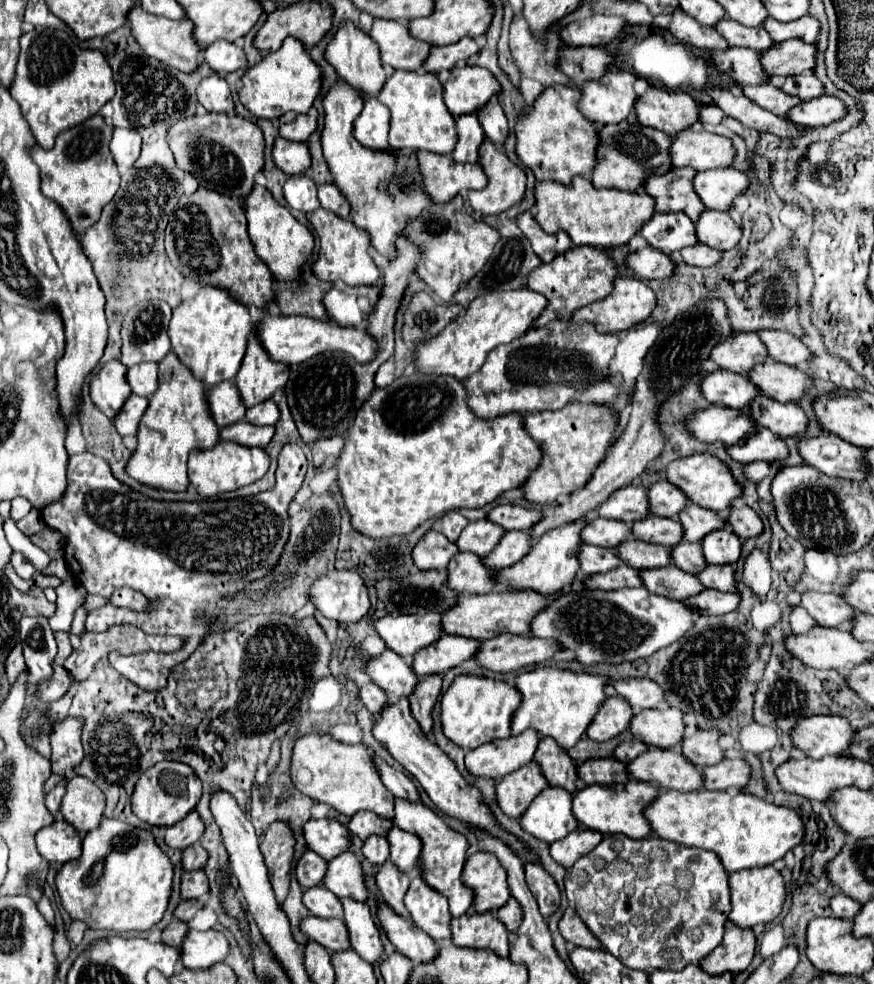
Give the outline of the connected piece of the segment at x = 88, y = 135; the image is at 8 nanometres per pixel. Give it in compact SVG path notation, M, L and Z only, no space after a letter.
M95 114L83 124L59 132L51 150L43 150L41 146L31 148L31 156L41 170L41 192L65 210L73 230L93 226L99 220L101 208L113 200L115 192L119 190L119 172L109 152L111 136L113 128L101 114Z

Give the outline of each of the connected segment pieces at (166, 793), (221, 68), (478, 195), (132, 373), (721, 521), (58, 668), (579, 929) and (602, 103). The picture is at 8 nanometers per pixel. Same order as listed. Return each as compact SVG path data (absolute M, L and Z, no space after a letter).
M163 760L145 772L139 782L135 784L135 792L131 798L133 812L147 824L153 826L173 826L177 820L183 820L199 802L201 798L201 782L193 768L183 762Z
M217 40L207 46L205 60L217 72L235 72L239 68L247 68L247 56L243 48L237 48L233 42Z
M485 140L479 148L479 164L483 166L485 174L489 176L489 184L487 188L483 190L477 190L477 192L469 192L469 204L475 212L481 212L483 216L491 216L491 214L501 214L505 210L509 210L511 206L519 206L523 202L523 196L525 196L525 184L527 184L527 176L525 172L513 164L507 154L497 148L493 142Z
M137 364L127 370L127 382L131 384L133 394L153 396L159 384L159 368L157 364Z
M687 504L679 520L685 528L685 538L691 542L699 542L705 534L727 526L727 520L723 516L719 516L717 512L709 512L707 508L697 508L695 504Z
M55 662L53 668L55 668L53 678L47 684L41 684L41 692L39 692L41 700L47 702L47 704L61 700L75 686L73 684L73 676L69 676L69 672L65 672L65 666L61 666L61 664Z
M569 906L569 908L565 910L565 914L563 914L563 918L561 918L561 922L559 922L559 930L561 930L561 936L563 936L567 942L575 944L575 946L593 948L593 950L601 948L601 942L597 940L597 936L593 936L593 934L589 932L589 928L585 928L585 922L577 916L575 908L571 908L571 906Z
M609 70L603 78L587 82L581 90L581 102L579 102L579 110L597 126L605 126L605 124L617 124L621 120L625 120L629 114L633 114L635 102L637 102L637 94L633 90L633 82L635 82L635 74L631 72L615 72Z

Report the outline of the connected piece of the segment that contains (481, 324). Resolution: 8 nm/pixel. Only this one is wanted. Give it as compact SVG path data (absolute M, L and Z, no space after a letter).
M529 288L519 290L505 290L505 292L485 292L477 296L465 314L459 314L449 326L445 326L439 336L425 340L413 348L417 370L423 374L433 376L455 376L459 380L465 380L465 376L471 376L477 372L487 354L499 346L509 344L515 338L523 336L525 330L531 328L533 320L545 310L545 296L539 292L529 292Z

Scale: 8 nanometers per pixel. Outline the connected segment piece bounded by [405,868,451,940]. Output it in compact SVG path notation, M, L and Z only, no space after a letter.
M421 868L413 874L411 886L405 894L405 906L417 928L427 932L433 940L451 938L449 922L451 914L445 904L445 896L433 892L425 880L421 880Z

